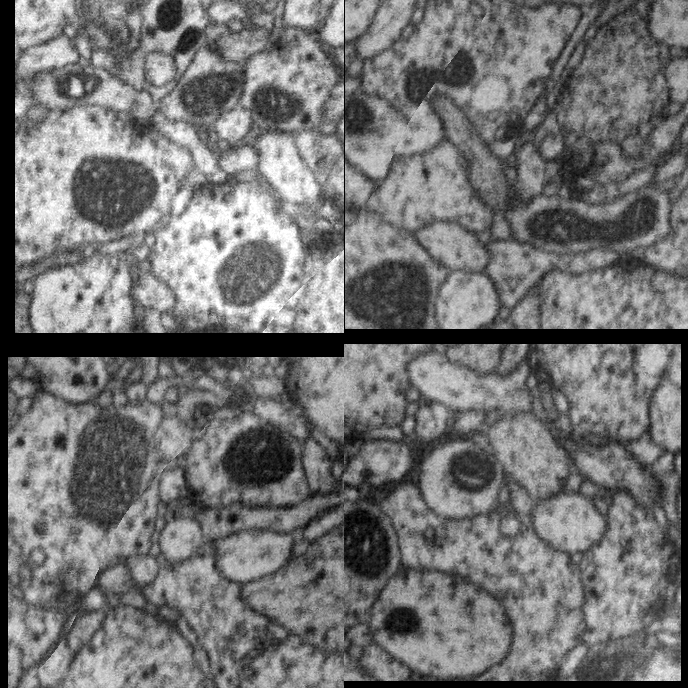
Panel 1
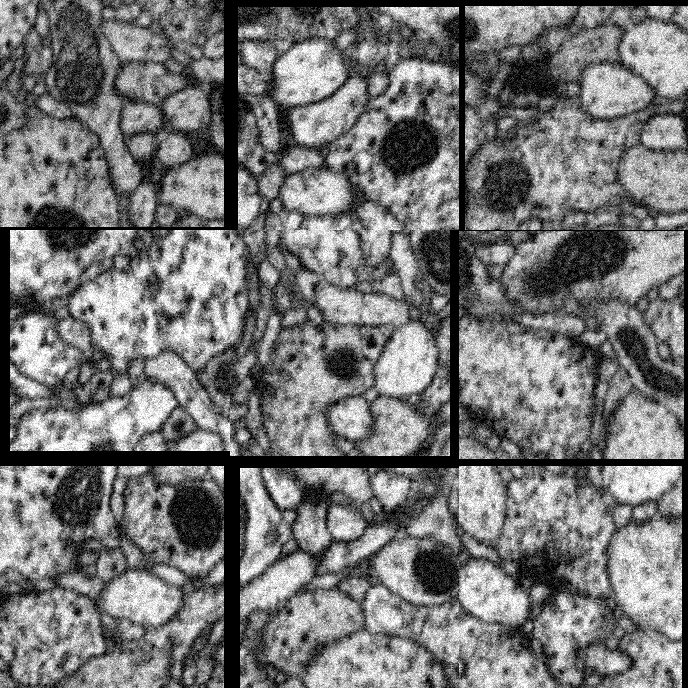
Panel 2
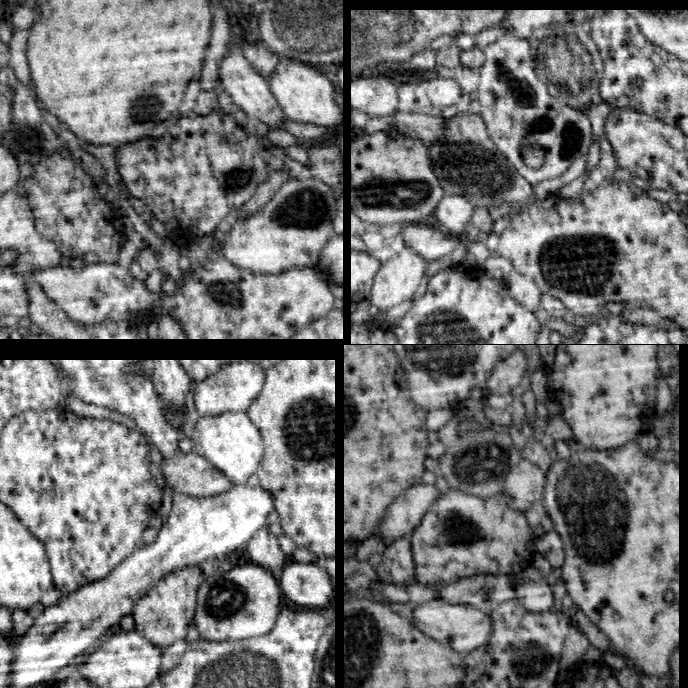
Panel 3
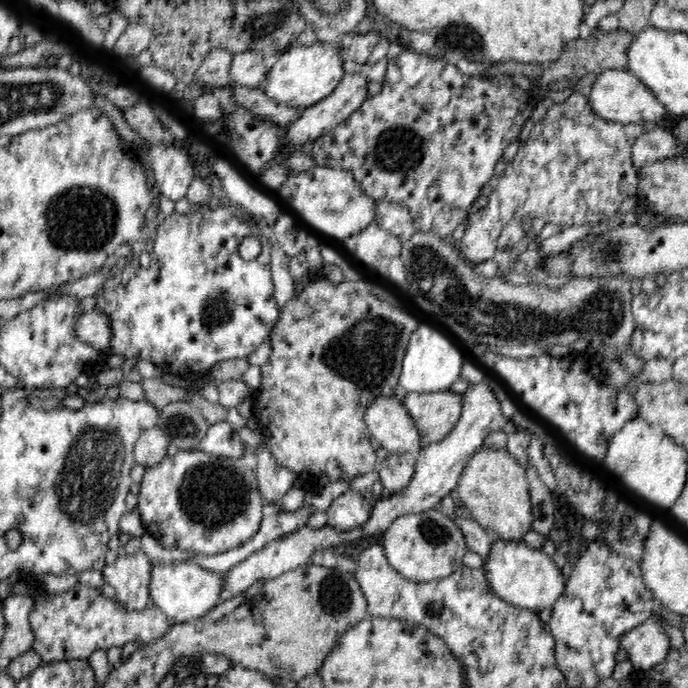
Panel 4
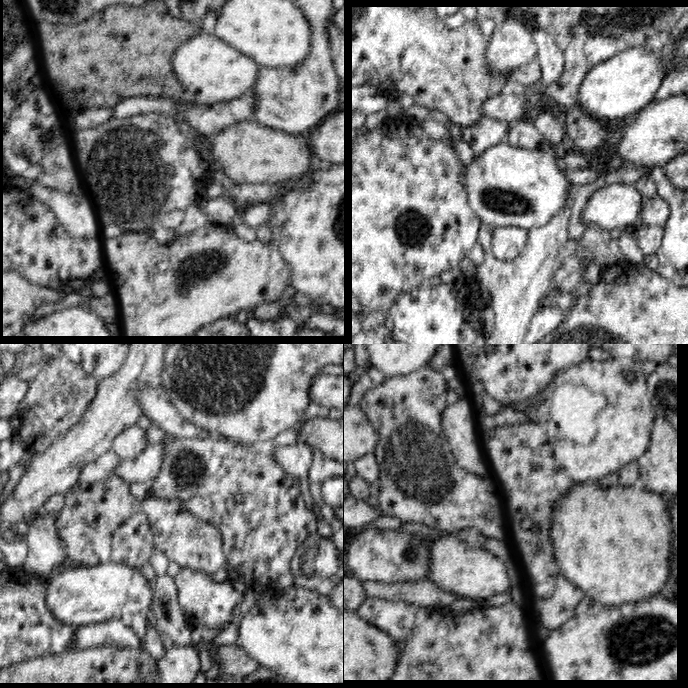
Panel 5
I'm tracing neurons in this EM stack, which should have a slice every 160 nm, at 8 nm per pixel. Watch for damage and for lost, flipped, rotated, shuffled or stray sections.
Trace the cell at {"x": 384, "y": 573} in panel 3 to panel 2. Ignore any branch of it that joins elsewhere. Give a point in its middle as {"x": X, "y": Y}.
{"x": 287, "y": 495}

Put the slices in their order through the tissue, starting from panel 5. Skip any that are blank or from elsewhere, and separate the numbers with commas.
5, 2, 4, 1, 3

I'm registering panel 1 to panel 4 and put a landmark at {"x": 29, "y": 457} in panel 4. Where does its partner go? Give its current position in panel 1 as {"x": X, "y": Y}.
{"x": 54, "y": 449}

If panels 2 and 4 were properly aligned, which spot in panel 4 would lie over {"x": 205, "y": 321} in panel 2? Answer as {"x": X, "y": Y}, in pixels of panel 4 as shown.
{"x": 203, "y": 318}

